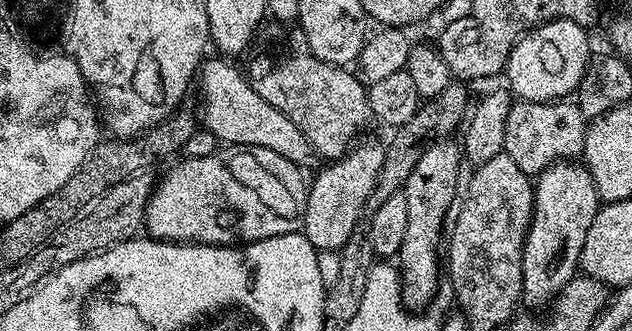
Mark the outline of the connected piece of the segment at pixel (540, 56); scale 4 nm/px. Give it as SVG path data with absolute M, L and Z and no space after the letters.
M554 19L551 23L533 27L523 35L510 53L506 68L507 86L514 92L515 98L543 103L567 100L579 87L590 62L588 35L584 31L587 30L574 21Z

